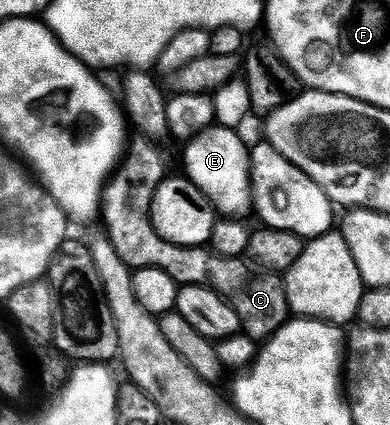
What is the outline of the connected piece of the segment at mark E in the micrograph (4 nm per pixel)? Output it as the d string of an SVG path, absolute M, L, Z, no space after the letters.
M214 126L200 132L188 141L185 152L185 168L188 179L200 188L209 203L222 217L244 218L255 208L253 178L251 175L251 152L241 141L240 131Z

